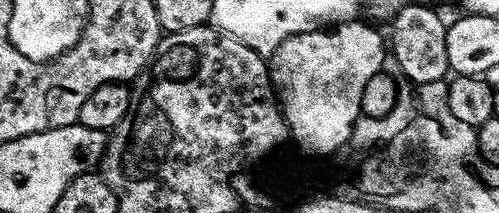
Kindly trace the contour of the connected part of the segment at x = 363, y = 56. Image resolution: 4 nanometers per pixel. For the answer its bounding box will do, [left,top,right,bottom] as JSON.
[270,19,386,149]

